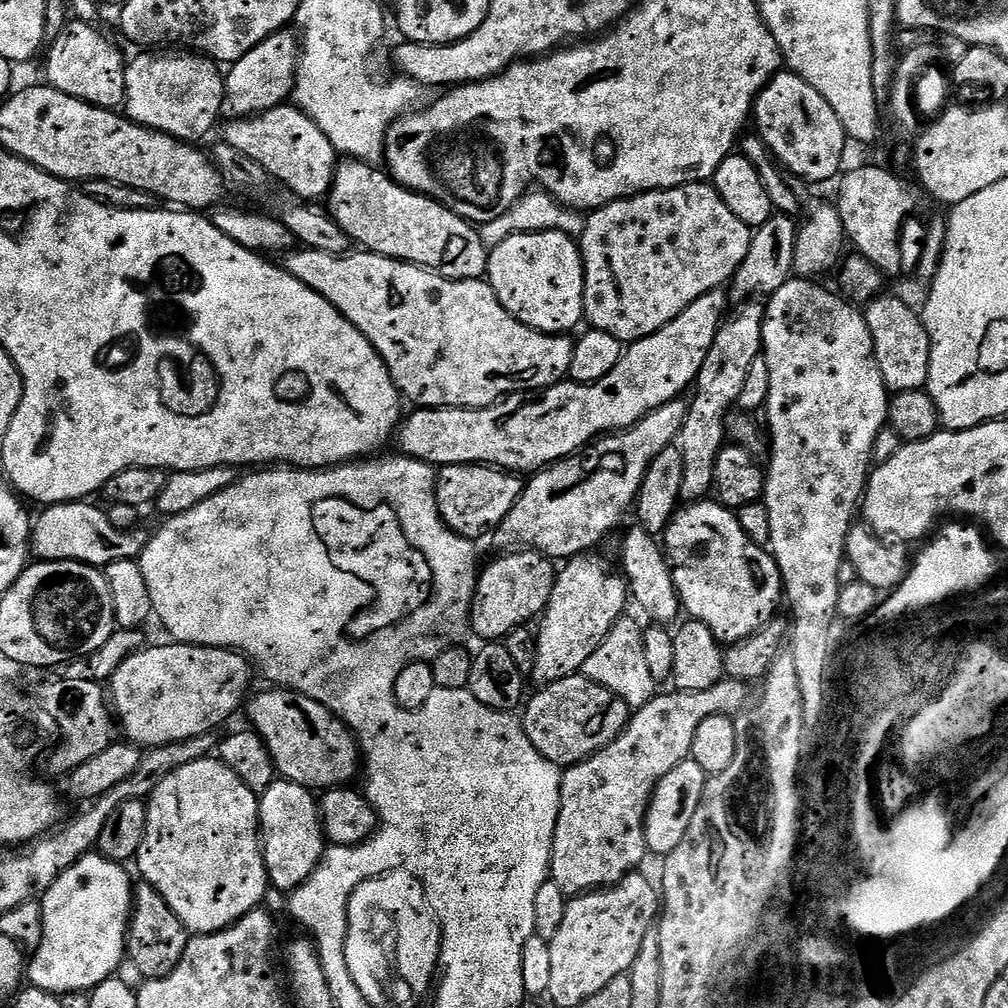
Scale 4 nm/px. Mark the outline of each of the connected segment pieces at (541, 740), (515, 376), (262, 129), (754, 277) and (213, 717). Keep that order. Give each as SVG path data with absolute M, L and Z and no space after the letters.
M583 674L562 678L536 691L540 692L533 696L531 693L522 708L524 729L538 754L555 764L580 764L617 740L628 725L630 709L627 702Z
M303 246L287 253L282 266L298 282L310 286L336 307L378 350L400 389L400 395L417 409L488 408L514 392L535 392L561 383L574 358L574 340L568 334L539 332L514 318L498 302L487 279L447 280L431 268L379 256L377 252L352 250L343 256L316 252Z
M295 106L271 108L244 120L229 120L223 125L223 143L242 150L246 158L254 158L272 176L277 185L305 202L316 202L332 191L336 177L338 153L323 130L306 113Z
M774 214L761 228L752 233L750 250L746 258L742 258L742 266L738 266L736 275L730 281L730 300L739 306L757 298L773 296L786 282L793 279L795 273L794 250L798 243L800 229L793 217Z
M167 643L160 644L157 648L141 648L126 658L122 666L118 666L110 681L110 704L119 727L123 735L124 732L128 735L125 737L131 743L144 750L166 746L170 742L182 742L186 738L209 735L216 730L212 728L218 727L223 720L230 719L239 708L241 711L249 695L248 687L252 684L253 665L241 652L234 652L231 648L204 648L201 644Z

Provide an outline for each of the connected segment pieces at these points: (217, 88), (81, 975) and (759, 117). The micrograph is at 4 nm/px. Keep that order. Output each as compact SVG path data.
M150 50L139 54L125 67L125 115L144 128L185 142L200 142L221 117L224 76L219 65L192 52Z
M89 854L82 857L70 870L66 870L53 882L42 897L43 908L41 910L41 938L35 945L36 953L30 956L30 963L26 968L26 976L30 981L31 987L41 988L44 992L53 994L63 994L66 992L87 992L91 993L102 982L113 979L117 975L119 966L126 958L126 938L128 937L128 919L132 916L132 893L134 891L134 880L128 877L128 872L123 863L115 860L107 860L105 856L99 854Z
M782 70L773 76L756 98L753 117L760 139L787 171L816 186L841 173L848 146L841 119L826 98L795 72Z

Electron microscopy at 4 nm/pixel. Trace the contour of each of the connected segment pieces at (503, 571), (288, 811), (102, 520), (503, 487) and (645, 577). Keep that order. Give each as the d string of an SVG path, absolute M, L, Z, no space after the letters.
M508 550L493 564L485 568L483 565L470 609L470 625L481 636L481 641L500 642L515 628L531 625L531 620L535 621L548 607L557 575L557 565L535 550Z
M276 778L259 797L259 802L260 834L269 885L277 892L290 894L298 885L306 882L306 878L310 878L310 874L314 874L314 870L320 865L320 860L326 851L324 827L320 824L320 806L317 797L307 788L283 778Z
M92 502L50 504L41 512L44 513L37 515L32 525L32 556L37 561L69 560L103 569L110 562L136 560L150 539L149 533L144 533L140 526L128 532L118 530L110 522L107 511L103 507L95 508Z
M446 464L436 474L436 501L440 516L459 536L477 538L491 533L514 510L525 481L515 472L486 464Z
M633 526L625 534L624 542L620 546L620 564L619 567L628 582L631 599L652 619L649 621L668 626L671 625L671 620L681 619L682 605L674 584L672 565L668 562L663 543L653 533L647 532L645 528Z

